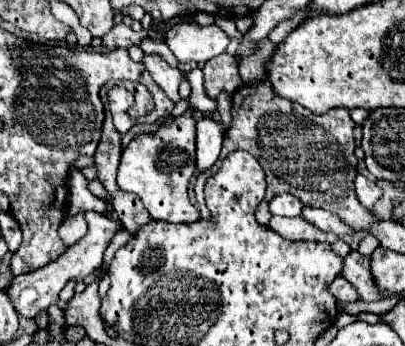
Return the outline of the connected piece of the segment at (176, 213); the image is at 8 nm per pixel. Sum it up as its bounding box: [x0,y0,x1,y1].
[117,109,199,223]

